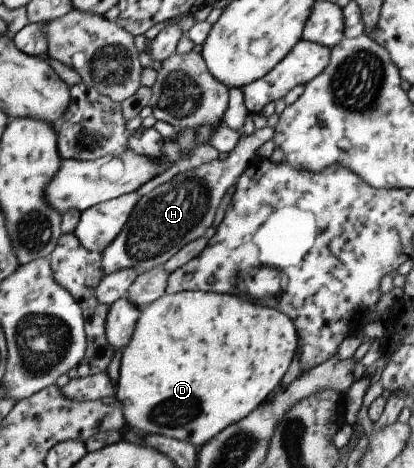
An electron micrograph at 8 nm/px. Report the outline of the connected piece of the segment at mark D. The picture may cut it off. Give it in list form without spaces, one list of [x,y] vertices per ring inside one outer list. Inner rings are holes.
[[[182,291],[173,295],[162,295],[162,298],[152,301],[150,305],[146,305],[139,310],[138,319],[134,323],[132,337],[130,337],[128,345],[122,349],[114,397],[120,403],[123,422],[129,425],[130,428],[145,431],[146,433],[156,433],[156,435],[166,435],[170,439],[192,443],[194,447],[199,449],[206,441],[220,433],[222,429],[237,423],[256,407],[264,403],[268,393],[276,385],[281,384],[282,376],[288,369],[296,349],[297,336],[293,322],[286,315],[276,311],[276,309],[260,306],[253,301],[244,301],[244,299],[240,299],[236,295],[224,295],[224,293],[216,295],[216,293],[212,292]]]

